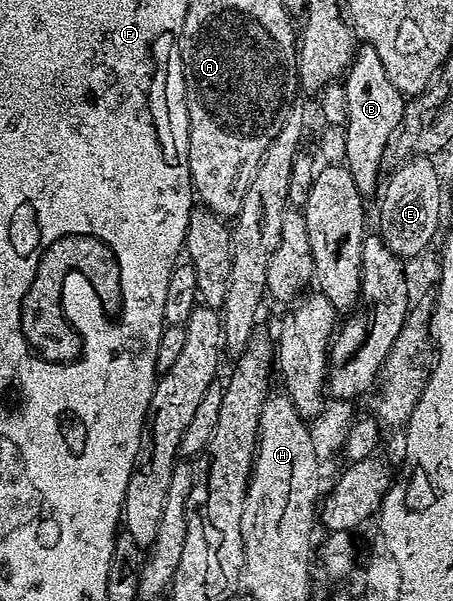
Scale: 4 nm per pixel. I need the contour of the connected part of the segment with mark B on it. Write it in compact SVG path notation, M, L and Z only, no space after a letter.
M362 44L357 47L354 61L344 75L344 96L346 97L346 132L345 147L347 149L345 167L352 180L356 180L356 188L363 196L370 196L380 186L380 166L386 145L391 145L397 135L404 116L407 99L398 91L396 84L388 80L388 72L384 72L384 64L380 64L380 56L376 56L376 48Z

